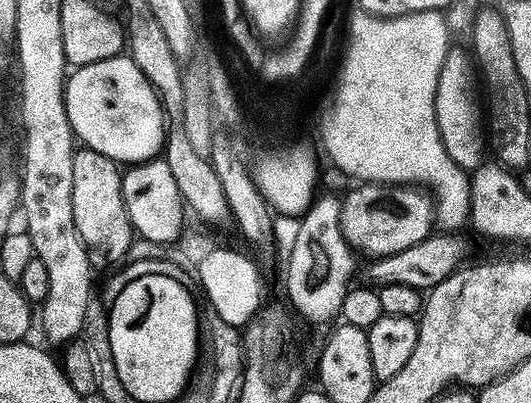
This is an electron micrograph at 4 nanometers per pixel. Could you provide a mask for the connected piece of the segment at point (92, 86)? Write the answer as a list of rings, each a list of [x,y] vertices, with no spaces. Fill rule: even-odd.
[[[121,54],[108,61],[84,65],[68,79],[66,85],[66,109],[75,137],[91,152],[99,152],[108,159],[133,166],[153,160],[163,151],[168,133],[168,119],[163,111],[157,90],[144,73],[139,72],[131,57]]]

